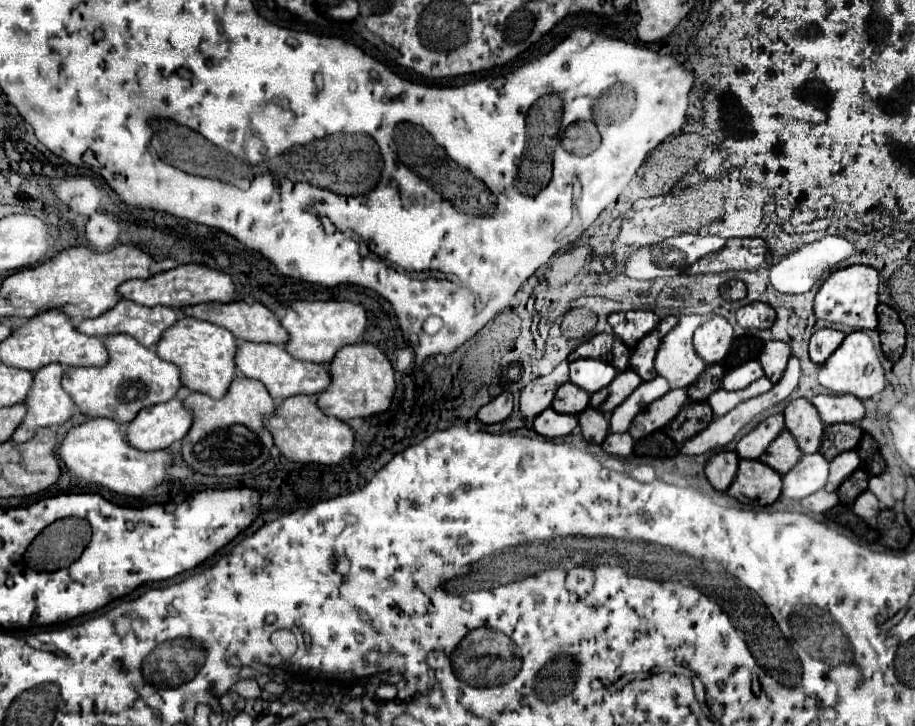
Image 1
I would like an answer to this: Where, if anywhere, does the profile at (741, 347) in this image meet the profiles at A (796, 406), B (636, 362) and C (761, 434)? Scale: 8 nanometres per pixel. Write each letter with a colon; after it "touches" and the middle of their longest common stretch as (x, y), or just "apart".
A: apart
B: apart
C: apart

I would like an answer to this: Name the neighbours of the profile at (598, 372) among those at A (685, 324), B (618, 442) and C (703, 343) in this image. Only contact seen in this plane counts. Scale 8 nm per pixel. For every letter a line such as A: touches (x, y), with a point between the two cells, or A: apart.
A: apart
B: apart
C: apart

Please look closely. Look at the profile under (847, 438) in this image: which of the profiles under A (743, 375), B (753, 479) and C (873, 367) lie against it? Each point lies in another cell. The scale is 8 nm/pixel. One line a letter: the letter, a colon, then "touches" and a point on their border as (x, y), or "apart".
A: apart
B: apart
C: apart

